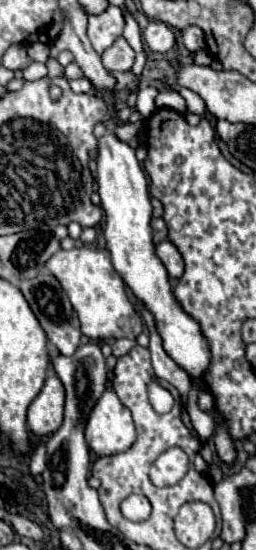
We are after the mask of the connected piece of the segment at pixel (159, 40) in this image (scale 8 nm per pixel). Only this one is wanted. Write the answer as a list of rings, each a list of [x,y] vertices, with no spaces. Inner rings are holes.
[[[156,20],[144,30],[144,40],[152,52],[168,52],[176,44],[176,34],[168,24]]]

